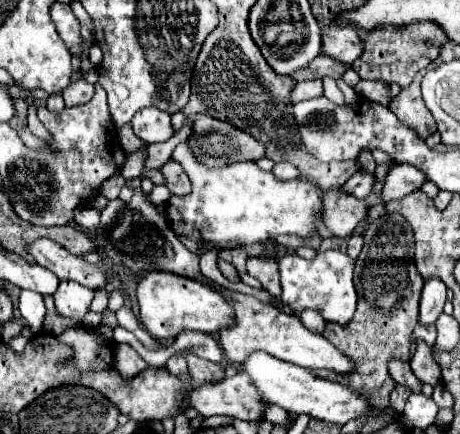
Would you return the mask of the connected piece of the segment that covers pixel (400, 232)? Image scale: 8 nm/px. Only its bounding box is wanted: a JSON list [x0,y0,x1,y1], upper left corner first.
[319,204,423,408]

